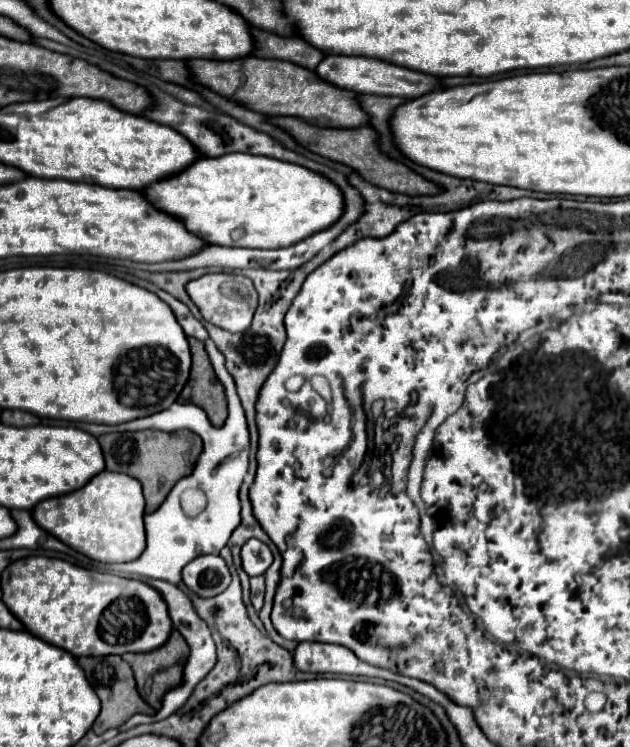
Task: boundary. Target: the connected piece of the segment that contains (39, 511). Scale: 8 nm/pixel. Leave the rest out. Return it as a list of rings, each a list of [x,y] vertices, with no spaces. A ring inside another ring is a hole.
[[[103,470],[93,476],[85,488],[37,504],[33,508],[33,520],[49,534],[93,560],[131,562],[137,560],[145,550],[143,510],[145,500],[141,484],[131,476]]]

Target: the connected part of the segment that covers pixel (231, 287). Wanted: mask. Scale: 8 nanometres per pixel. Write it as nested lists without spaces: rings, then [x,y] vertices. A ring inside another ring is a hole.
[[[205,274],[189,282],[187,292],[207,322],[229,332],[245,332],[251,326],[253,314],[257,310],[257,292],[249,278],[235,280],[233,274]]]

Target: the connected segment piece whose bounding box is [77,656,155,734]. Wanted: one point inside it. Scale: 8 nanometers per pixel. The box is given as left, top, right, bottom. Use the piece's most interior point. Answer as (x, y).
(112, 678)

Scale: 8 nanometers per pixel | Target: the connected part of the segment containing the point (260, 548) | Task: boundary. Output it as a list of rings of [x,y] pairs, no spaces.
[[[247,540],[241,550],[241,558],[243,558],[243,570],[249,576],[265,574],[265,570],[273,562],[271,550],[261,540]]]

